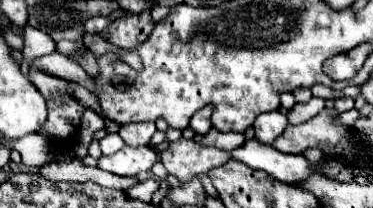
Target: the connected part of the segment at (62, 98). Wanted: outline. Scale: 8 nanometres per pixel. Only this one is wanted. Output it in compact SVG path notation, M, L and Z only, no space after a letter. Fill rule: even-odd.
M34 67L30 69L30 81L36 85L36 89L44 95L48 103L48 121L44 129L40 129L40 133L58 141L76 137L84 107L72 97L68 81L48 77Z

